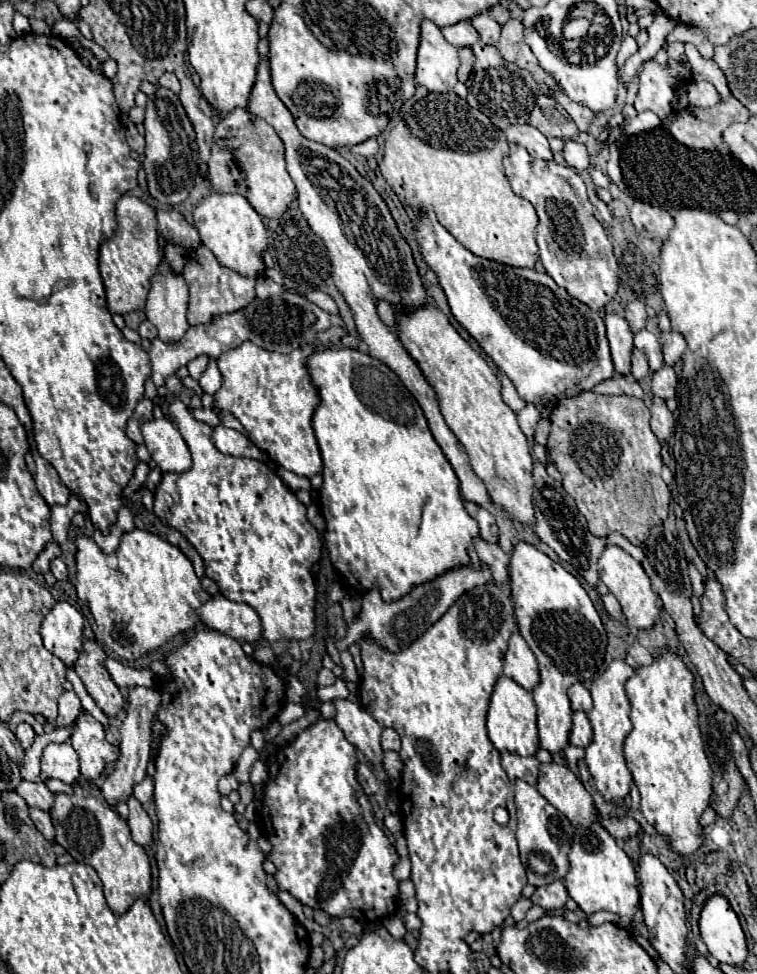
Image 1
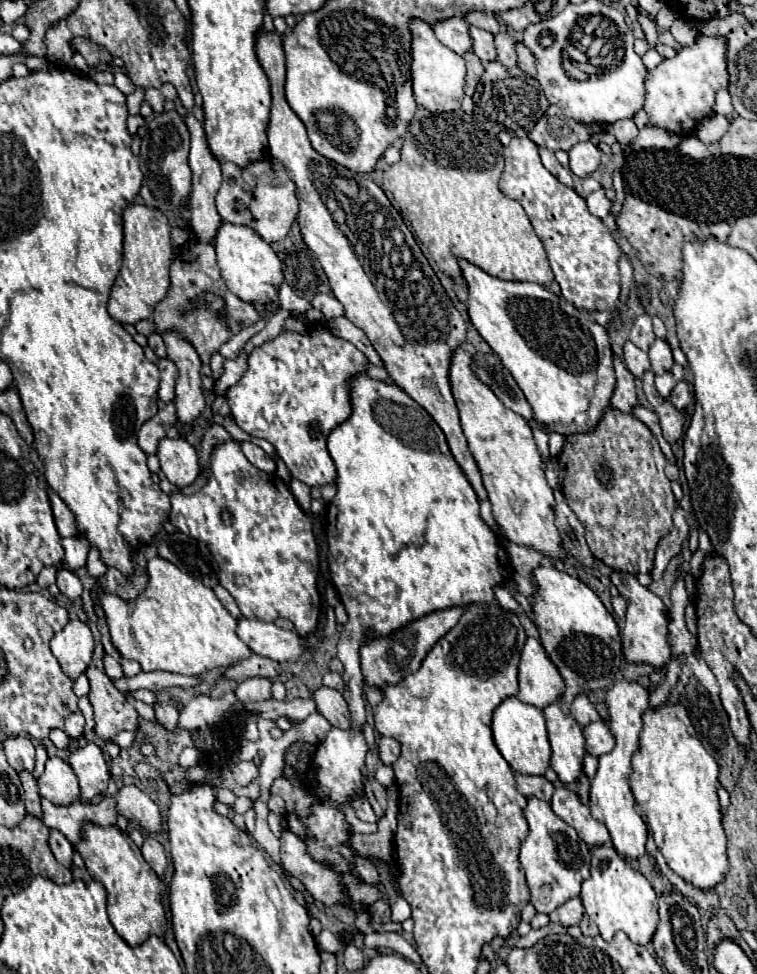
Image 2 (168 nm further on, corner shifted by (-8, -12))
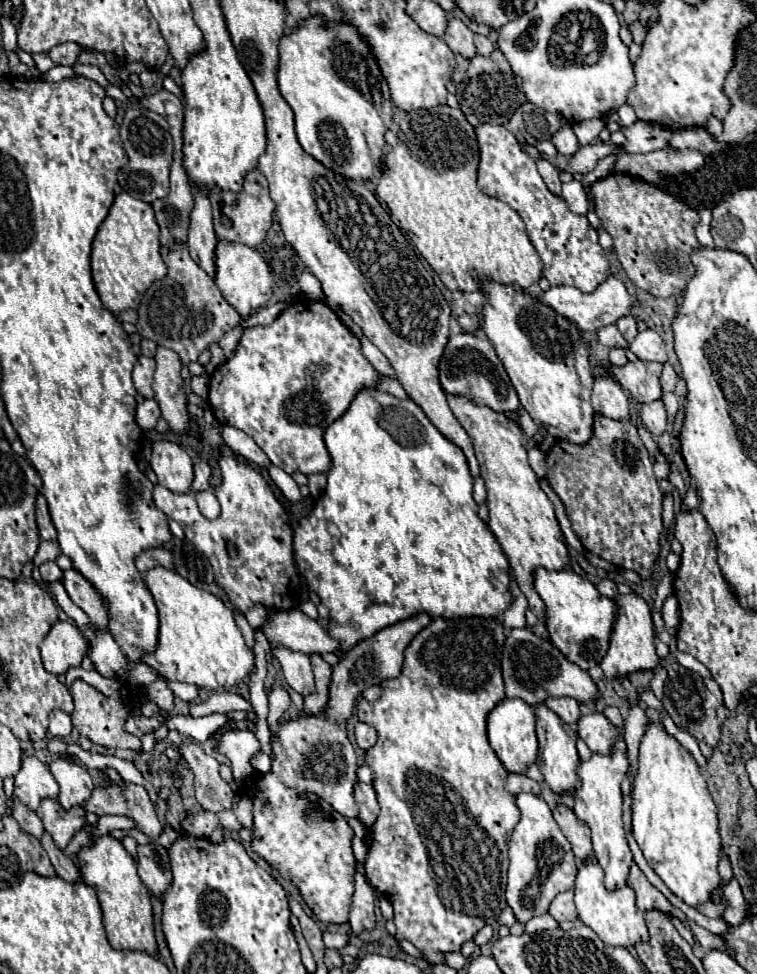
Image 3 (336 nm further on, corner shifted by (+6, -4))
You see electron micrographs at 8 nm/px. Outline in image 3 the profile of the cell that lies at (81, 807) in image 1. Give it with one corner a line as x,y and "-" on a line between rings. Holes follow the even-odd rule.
109,834
97,836
93,838
91,846
83,846
79,850
77,862
83,882
97,892
109,944
117,950
143,950
149,954
157,954
151,894
137,876
137,864
133,856
125,850
125,846

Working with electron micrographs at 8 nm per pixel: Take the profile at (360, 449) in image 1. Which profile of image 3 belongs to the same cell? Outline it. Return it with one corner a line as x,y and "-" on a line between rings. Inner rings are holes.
363,388
353,398
347,412
337,418
327,430
325,430
325,446
331,454
331,470
327,472
329,482
325,488
325,494
316,502
313,512
303,517
293,529
293,550
295,550
295,564
297,570
305,576
309,588
319,594
321,602
329,608
329,636
333,636
341,648
339,656
349,652
357,642
373,636
385,626
391,626
399,620
411,618
419,612
427,612
433,618
459,618
459,616
483,616
483,618
495,618
501,610
507,610
511,604
509,594
509,562
503,554
501,546
497,544
495,536
487,528
487,524
477,516
477,504
471,496
473,490
473,478
469,474
467,460
453,442
449,442
423,414
423,410
413,400
401,400
393,394
381,392
377,388
-
335,524
339,528
339,534
333,536
329,532
329,526

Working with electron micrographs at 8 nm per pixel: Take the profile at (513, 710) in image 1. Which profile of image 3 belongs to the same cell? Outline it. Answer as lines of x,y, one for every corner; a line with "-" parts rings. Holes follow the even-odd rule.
521,698
501,700
487,716
487,738
497,758
509,772
525,772
537,758
537,736
535,736
535,714
529,704

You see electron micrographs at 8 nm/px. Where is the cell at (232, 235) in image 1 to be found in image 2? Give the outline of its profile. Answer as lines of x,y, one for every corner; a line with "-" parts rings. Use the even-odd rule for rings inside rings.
223,222
217,236
215,236
215,250
217,250
217,264
221,268
221,276
243,302
251,304
269,304
277,300
279,286
283,284
283,272
281,272
281,262
273,248
259,240
255,232
247,226
235,226

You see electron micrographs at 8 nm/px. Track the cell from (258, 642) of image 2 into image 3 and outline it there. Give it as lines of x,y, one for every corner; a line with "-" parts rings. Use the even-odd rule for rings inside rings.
297,608
275,614
259,626
259,630
267,636
271,646
285,646
303,654
337,652
339,648
337,640
333,640
317,620
311,620

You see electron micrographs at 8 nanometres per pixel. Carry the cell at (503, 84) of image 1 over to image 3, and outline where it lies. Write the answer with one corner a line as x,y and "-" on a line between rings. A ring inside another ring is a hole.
495,50
489,58
485,56
473,56
471,58
471,64
469,64
469,70
467,70
467,76
469,76
469,84
463,92
463,100
461,100
461,110
463,114
475,114
481,122
485,124
501,124
505,126
513,112
525,104
525,92
521,92
521,78
519,76
513,76
513,70
509,68
509,62
505,60
505,56

